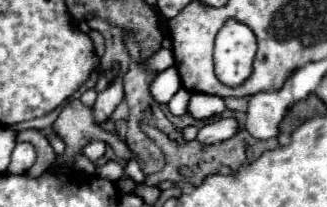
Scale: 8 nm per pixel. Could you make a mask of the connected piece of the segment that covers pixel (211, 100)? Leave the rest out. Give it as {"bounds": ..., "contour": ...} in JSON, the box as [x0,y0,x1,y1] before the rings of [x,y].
{"bounds":[188,93,226,120],"contour":[[[193,93],[188,103],[188,113],[195,119],[207,120],[220,116],[226,109],[224,99],[215,95]]]}

